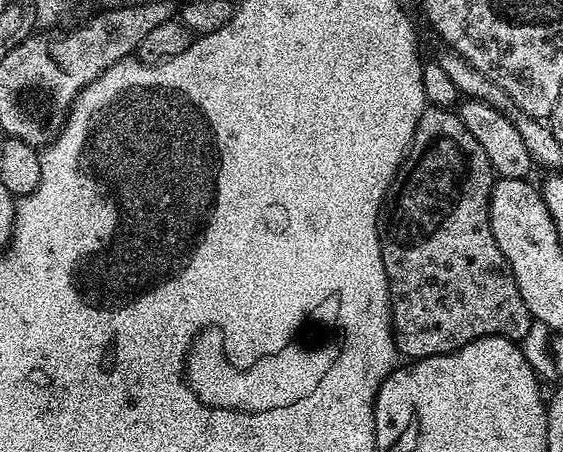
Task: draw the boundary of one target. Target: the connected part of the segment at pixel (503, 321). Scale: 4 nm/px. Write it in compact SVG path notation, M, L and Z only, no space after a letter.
M428 107L421 115L417 123L417 131L413 135L411 145L407 148L407 154L403 156L395 178L391 181L383 199L383 207L379 214L379 255L385 263L385 275L387 286L391 296L391 330L395 332L395 348L404 358L418 359L421 357L432 357L433 355L445 355L465 347L465 343L476 341L482 337L504 337L510 341L522 342L522 337L531 333L533 318L529 307L525 307L525 299L521 299L521 291L515 282L515 276L511 273L509 263L497 247L497 239L493 239L491 230L491 192L495 186L497 174L494 167L489 163L489 155L485 155L481 143L473 139L469 127L461 123L458 112L449 109L437 109Z

